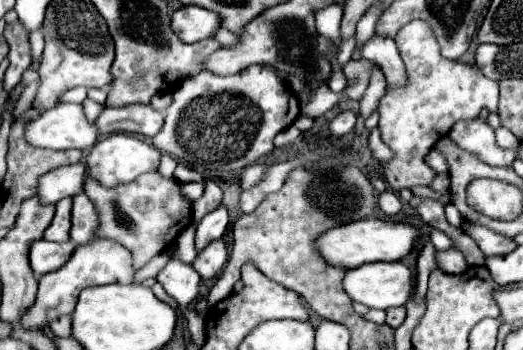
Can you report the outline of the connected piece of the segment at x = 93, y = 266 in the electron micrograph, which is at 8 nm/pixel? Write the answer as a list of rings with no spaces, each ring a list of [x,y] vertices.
[[[92,240],[88,244],[76,246],[70,260],[62,268],[40,278],[34,308],[30,308],[24,314],[22,326],[42,330],[58,316],[72,314],[80,290],[84,290],[88,286],[102,286],[102,284],[134,284],[134,274],[136,274],[136,268],[132,264],[130,252],[114,240]]]

